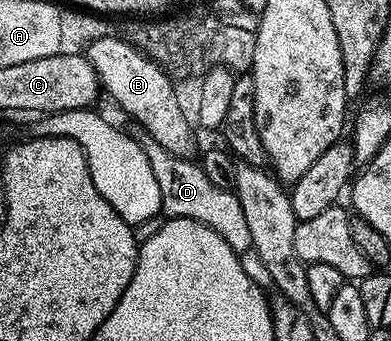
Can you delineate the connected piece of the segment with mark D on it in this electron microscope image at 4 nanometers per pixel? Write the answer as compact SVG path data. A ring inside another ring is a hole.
M139 132L136 138L148 157L152 172L156 175L156 182L160 185L161 212L167 218L183 217L196 223L204 223L212 227L216 235L223 237L234 248L235 253L249 254L252 249L252 236L248 231L247 220L244 219L243 208L240 207L240 199L236 193L216 187L216 183L212 183L208 180L208 175L204 175L202 166L197 160L177 157L164 151L164 147L160 147L160 143L156 143L156 139L152 139L146 133Z

